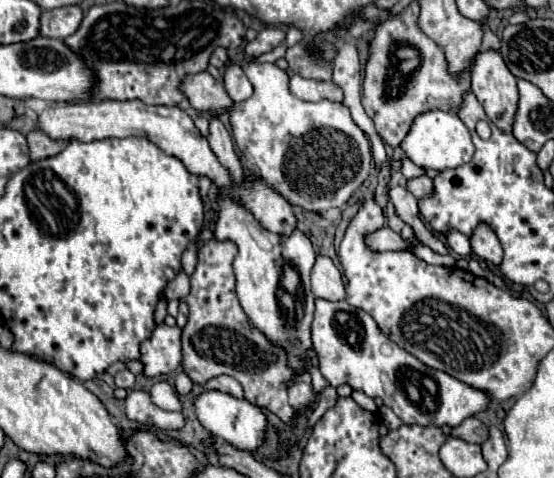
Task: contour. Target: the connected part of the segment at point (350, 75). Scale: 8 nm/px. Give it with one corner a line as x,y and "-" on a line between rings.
345,41
339,45
337,57
333,59
333,83
343,91
343,103
349,107
353,121
371,139
373,157
375,157
377,169
381,169
383,163
387,161
385,145
377,135
371,117
363,111
363,105
361,105
361,64
359,52
354,43

